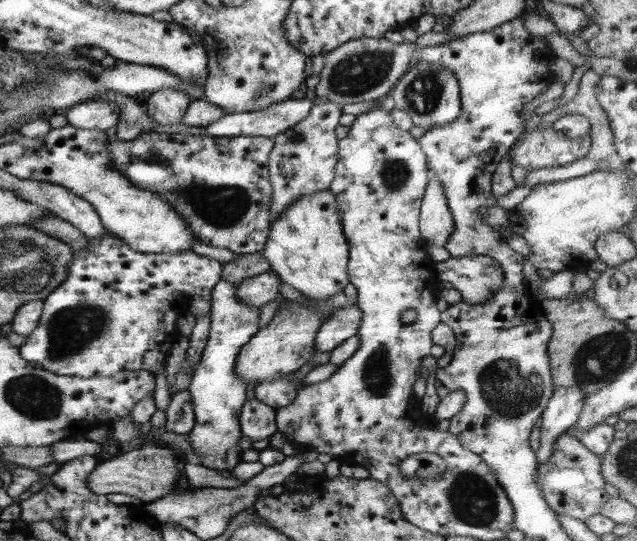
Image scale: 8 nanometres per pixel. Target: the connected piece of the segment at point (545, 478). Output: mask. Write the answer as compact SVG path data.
M565 431L554 442L554 452L550 458L538 466L538 483L548 506L562 516L586 522L588 517L600 513L602 503L610 497L604 490L606 480L602 476L602 460L590 452L570 431Z

